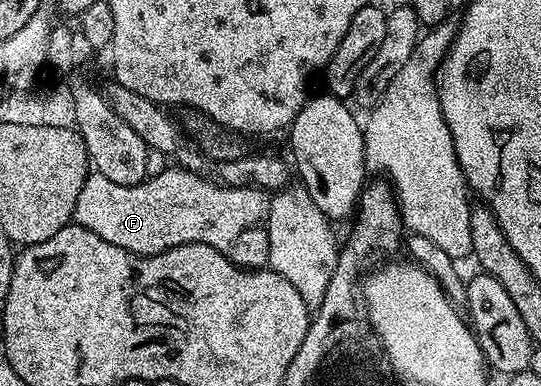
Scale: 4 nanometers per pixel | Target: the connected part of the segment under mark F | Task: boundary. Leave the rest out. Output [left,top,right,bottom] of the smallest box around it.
[74,166,272,256]

